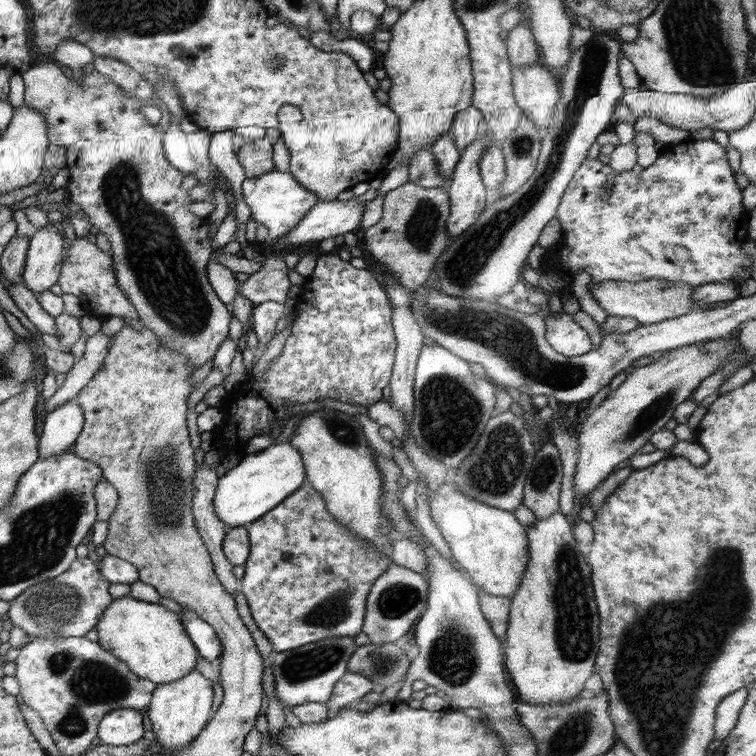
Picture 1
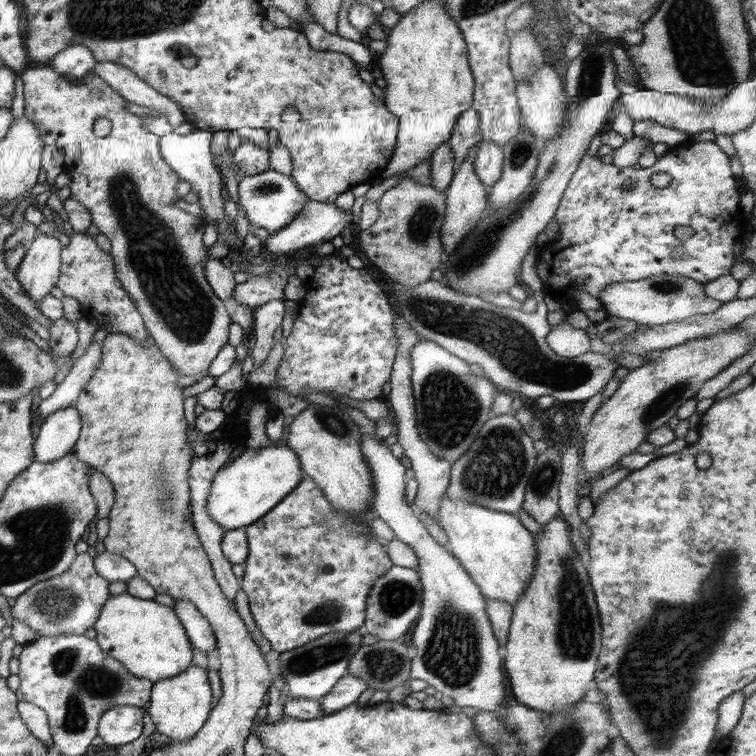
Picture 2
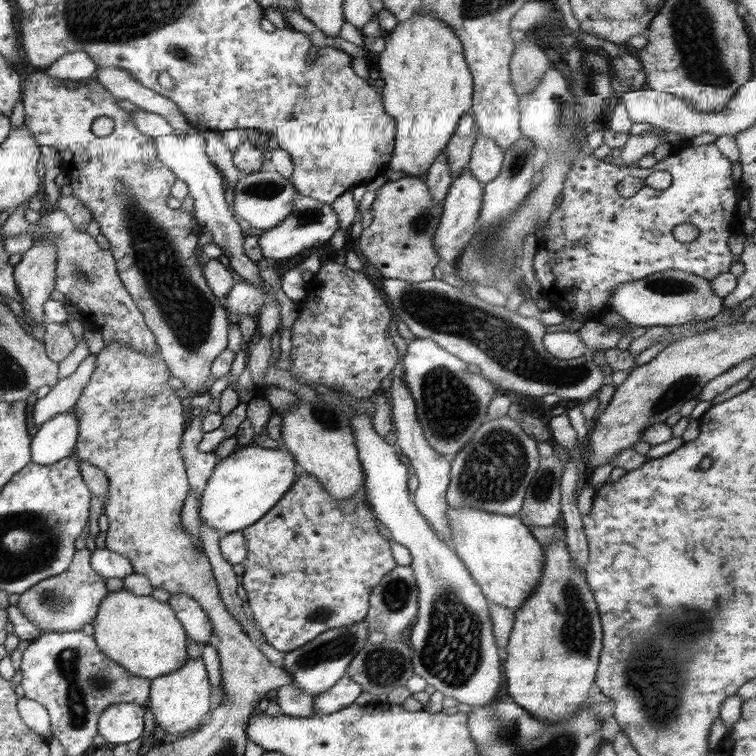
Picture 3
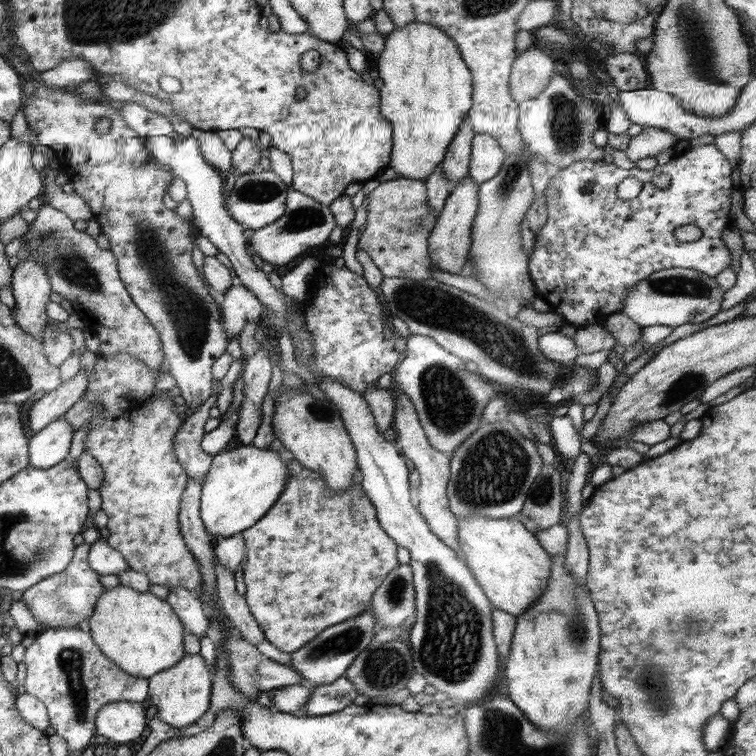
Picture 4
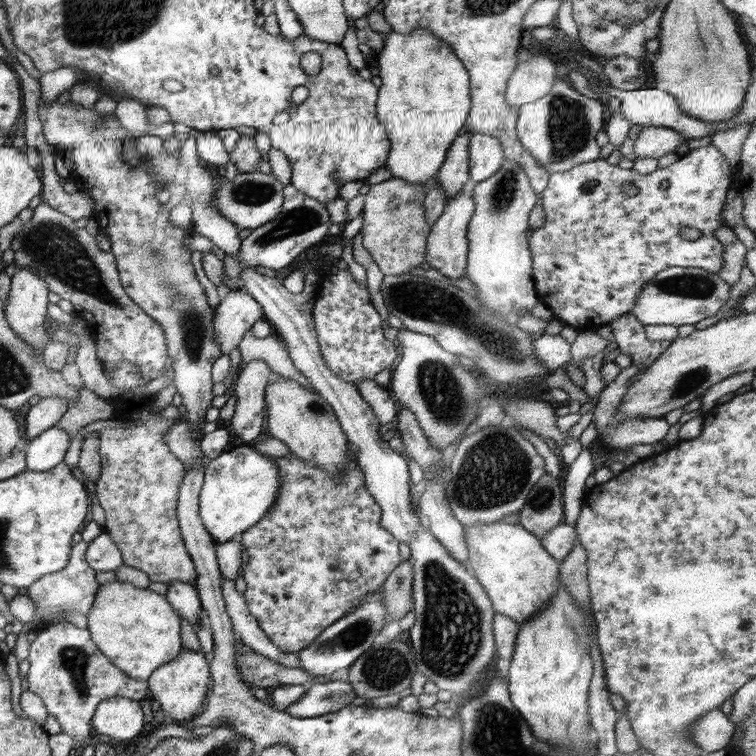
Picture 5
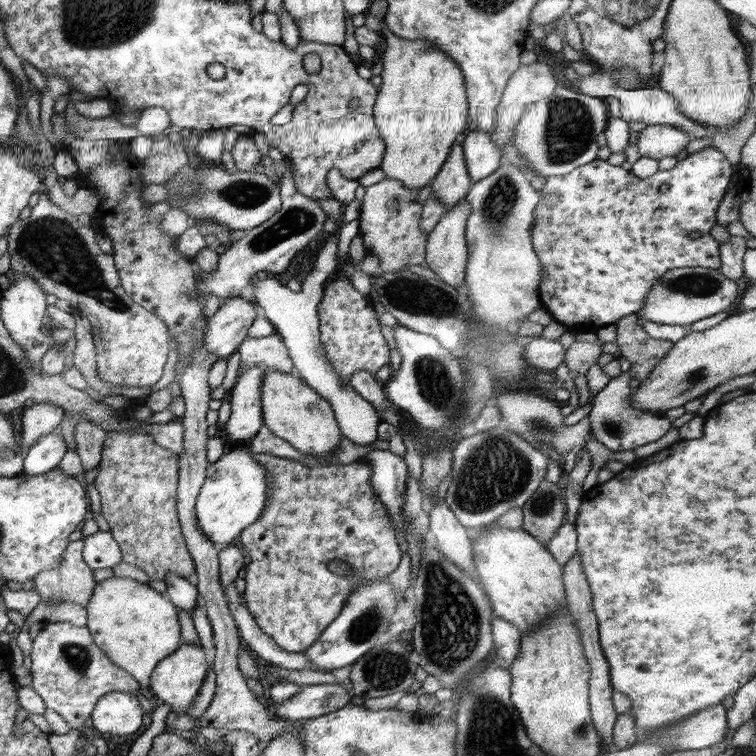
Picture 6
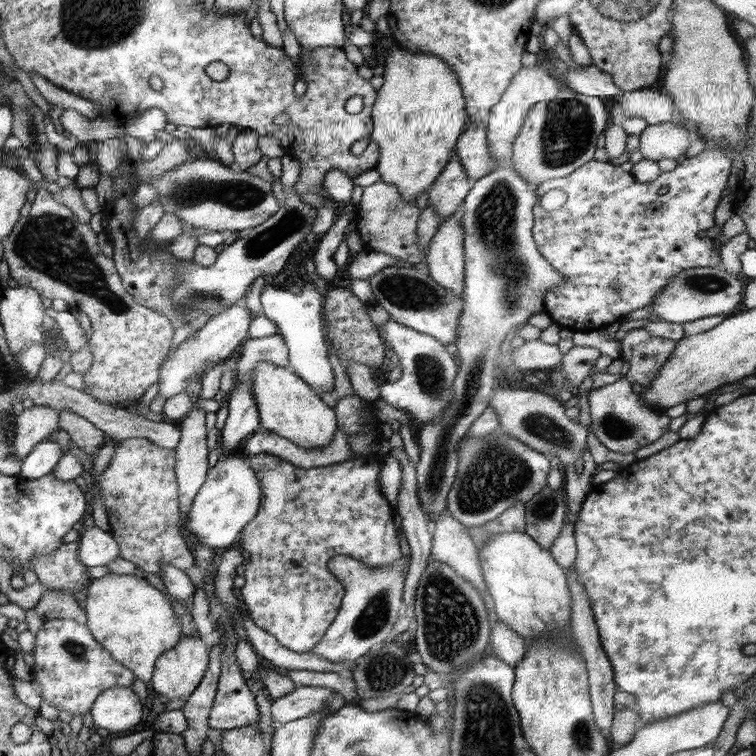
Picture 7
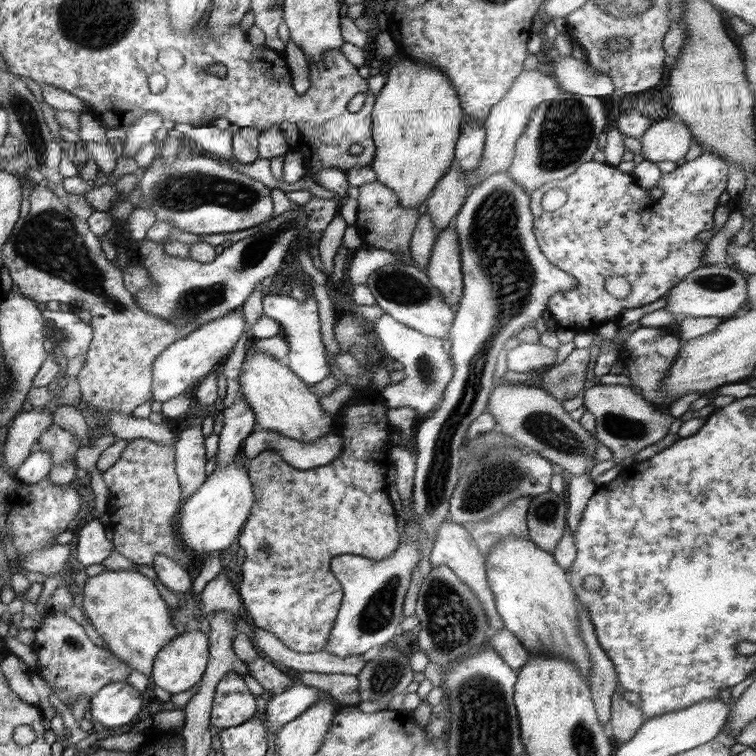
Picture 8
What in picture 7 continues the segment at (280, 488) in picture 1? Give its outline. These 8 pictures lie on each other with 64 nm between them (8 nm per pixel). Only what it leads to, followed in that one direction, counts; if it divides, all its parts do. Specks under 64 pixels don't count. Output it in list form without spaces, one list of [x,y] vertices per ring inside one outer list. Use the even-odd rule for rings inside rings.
[[[242,450],[227,457],[222,456],[214,467],[208,469],[207,479],[192,500],[183,530],[203,546],[218,552],[226,550],[241,536],[242,530],[258,512],[260,500],[264,496],[263,487],[250,467],[248,457]]]

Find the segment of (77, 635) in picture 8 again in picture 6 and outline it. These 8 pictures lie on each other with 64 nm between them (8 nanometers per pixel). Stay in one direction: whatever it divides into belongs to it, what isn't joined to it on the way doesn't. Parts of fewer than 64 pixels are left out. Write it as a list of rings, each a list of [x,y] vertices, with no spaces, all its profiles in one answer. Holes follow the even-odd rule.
[[[70,622],[46,624],[34,639],[30,658],[31,688],[42,697],[47,708],[58,712],[71,730],[78,728],[80,733],[92,733],[89,721],[102,696],[116,692],[136,696],[139,690],[145,690],[102,652],[87,626],[73,626]]]

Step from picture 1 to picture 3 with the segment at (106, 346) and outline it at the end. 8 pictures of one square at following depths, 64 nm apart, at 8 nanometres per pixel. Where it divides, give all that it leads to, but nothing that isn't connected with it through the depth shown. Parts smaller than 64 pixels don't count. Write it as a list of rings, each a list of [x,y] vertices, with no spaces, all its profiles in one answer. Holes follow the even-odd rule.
[[[90,354],[78,366],[72,375],[60,379],[44,398],[38,399],[33,410],[33,421],[42,426],[53,416],[71,412],[75,408],[82,391],[90,382],[97,356]]]

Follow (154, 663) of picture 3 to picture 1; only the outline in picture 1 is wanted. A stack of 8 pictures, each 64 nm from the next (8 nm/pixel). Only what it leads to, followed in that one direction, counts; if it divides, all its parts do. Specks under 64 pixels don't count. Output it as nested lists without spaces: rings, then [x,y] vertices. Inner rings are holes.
[[[129,595],[116,598],[110,604],[111,606],[103,613],[101,620],[96,626],[98,642],[104,650],[110,651],[110,654],[126,663],[134,674],[141,679],[154,682],[158,686],[177,682],[185,678],[188,672],[195,670],[199,652],[184,629],[182,616],[167,610],[160,604],[142,602]]]

